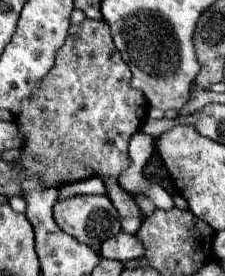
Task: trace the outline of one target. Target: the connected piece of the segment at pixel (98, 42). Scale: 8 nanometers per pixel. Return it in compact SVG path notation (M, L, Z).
M84 20L78 26L70 26L66 44L58 50L56 64L50 74L38 84L32 92L30 100L22 104L22 112L18 114L18 124L24 134L24 150L22 158L16 162L26 176L38 174L48 186L62 186L76 180L84 180L90 176L108 176L104 180L108 188L108 198L116 206L122 222L122 230L126 234L136 234L142 218L140 208L130 194L126 194L118 186L118 176L130 166L128 158L128 140L134 132L140 130L140 124L146 116L148 102L142 92L130 86L130 68L122 60L120 52L114 48L110 26L104 20Z

